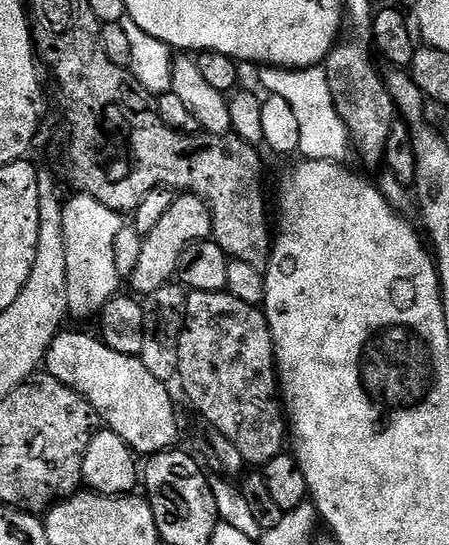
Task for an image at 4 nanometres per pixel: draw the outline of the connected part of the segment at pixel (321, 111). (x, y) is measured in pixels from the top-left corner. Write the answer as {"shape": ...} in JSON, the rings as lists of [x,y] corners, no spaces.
{"shape":[[[273,65],[267,66],[262,75],[262,87],[273,97],[284,97],[286,107],[291,107],[296,112],[296,117],[292,121],[296,128],[296,133],[300,137],[300,148],[306,159],[328,159],[331,161],[345,160],[346,154],[351,154],[352,144],[350,134],[340,117],[336,113],[336,105],[332,101],[332,89],[328,89],[328,77],[321,66],[315,65],[305,69],[283,69]]]}

